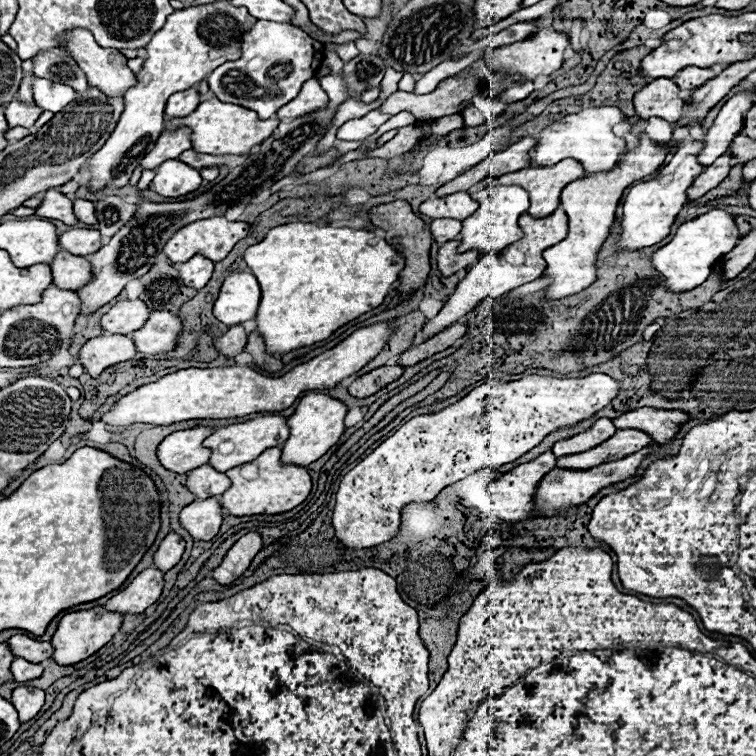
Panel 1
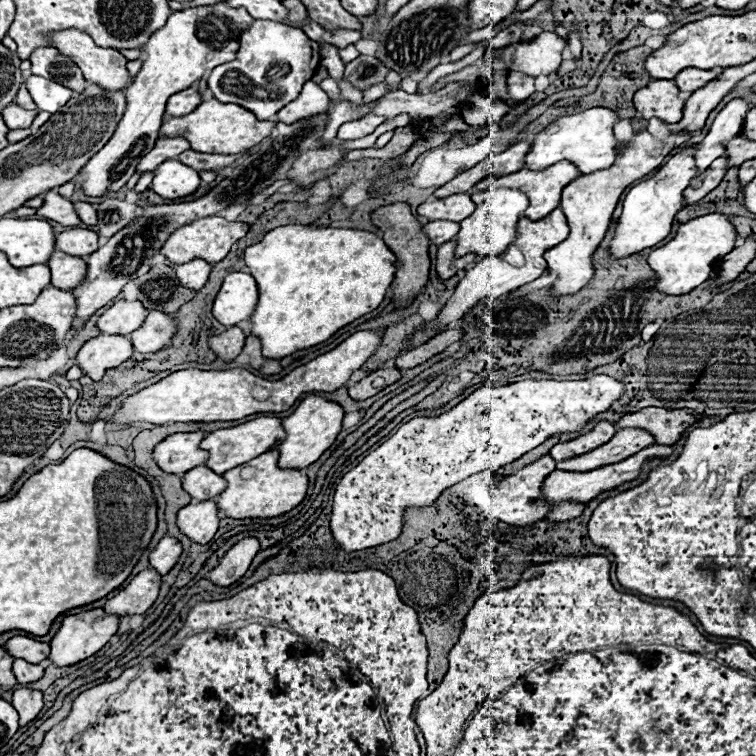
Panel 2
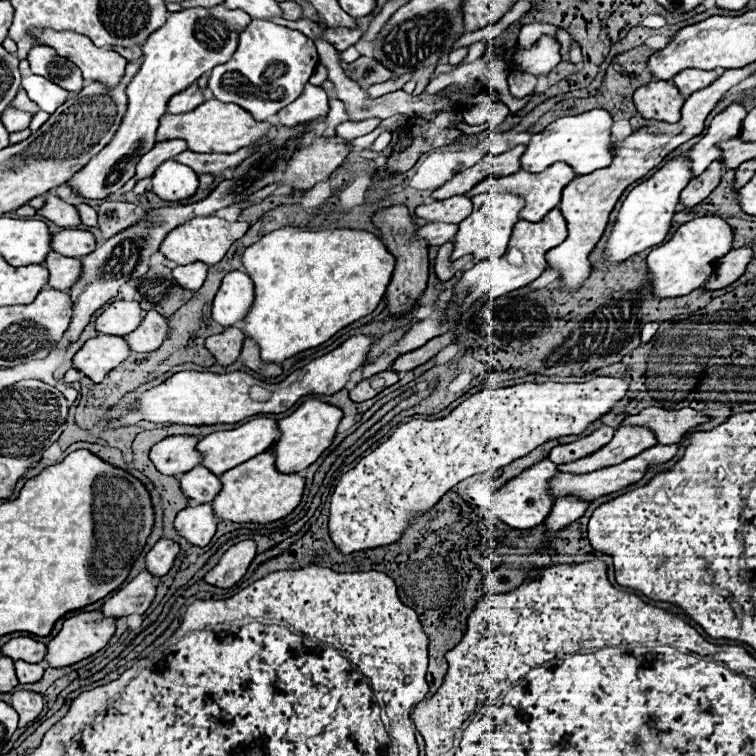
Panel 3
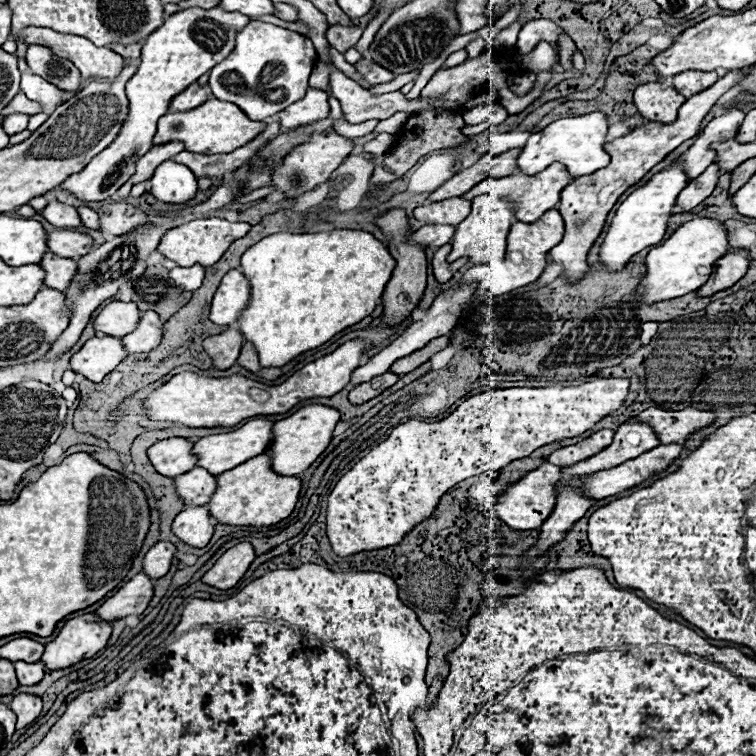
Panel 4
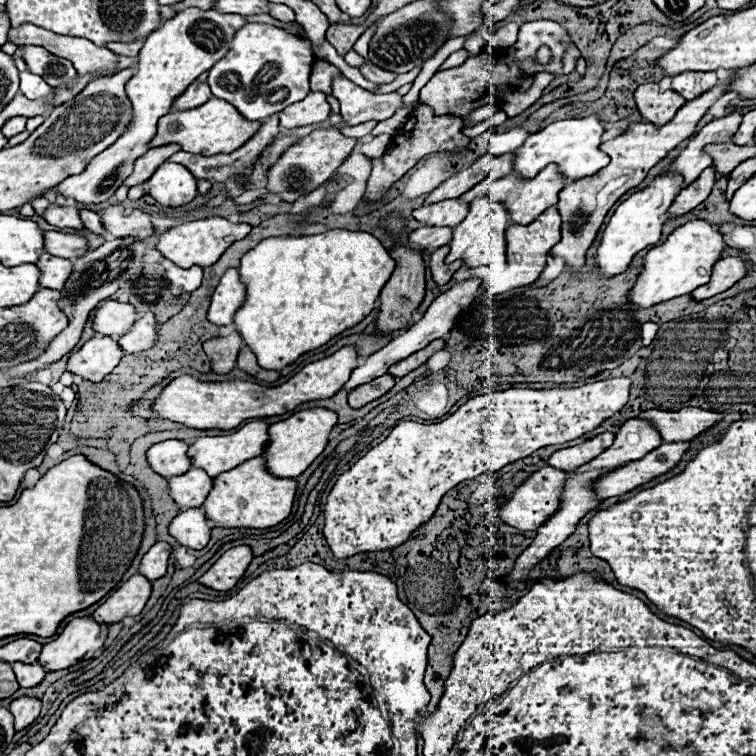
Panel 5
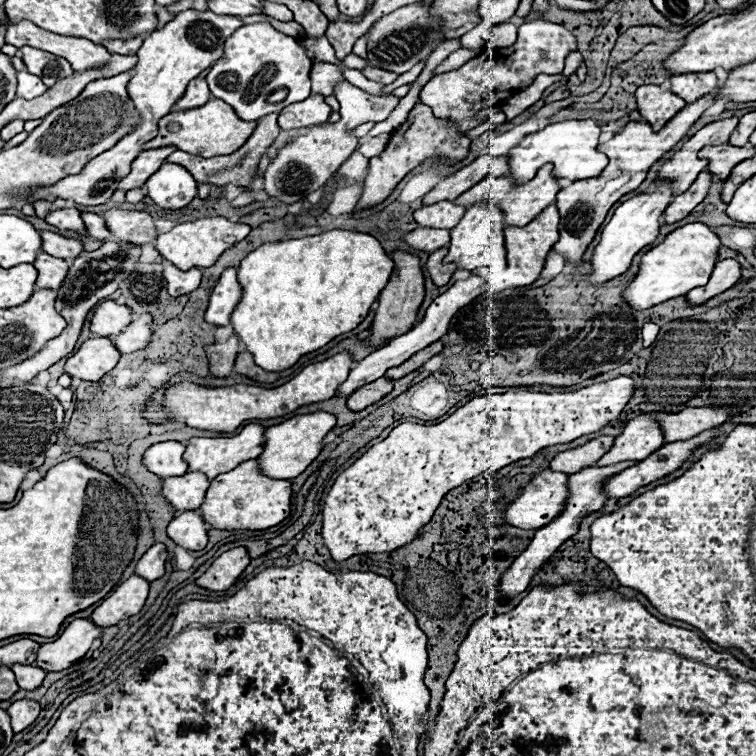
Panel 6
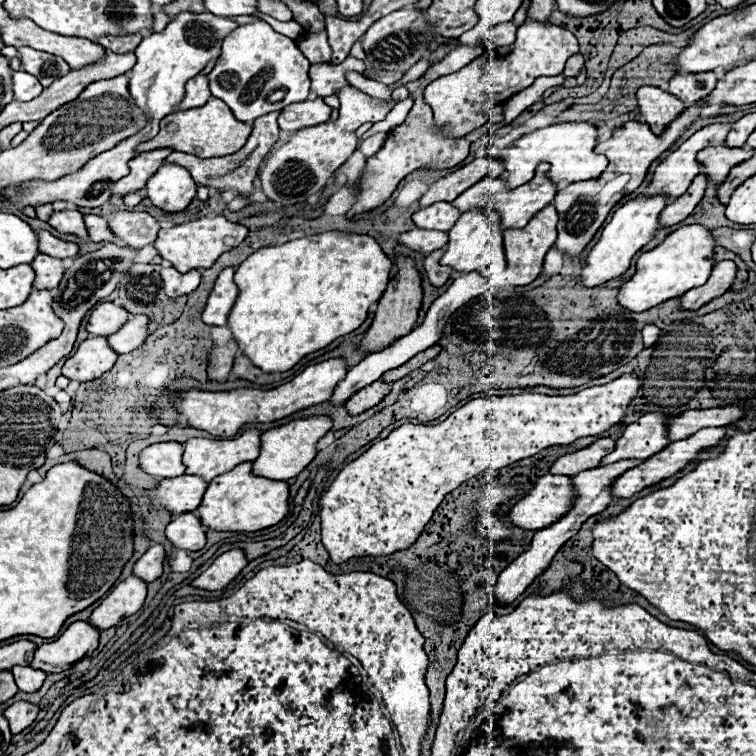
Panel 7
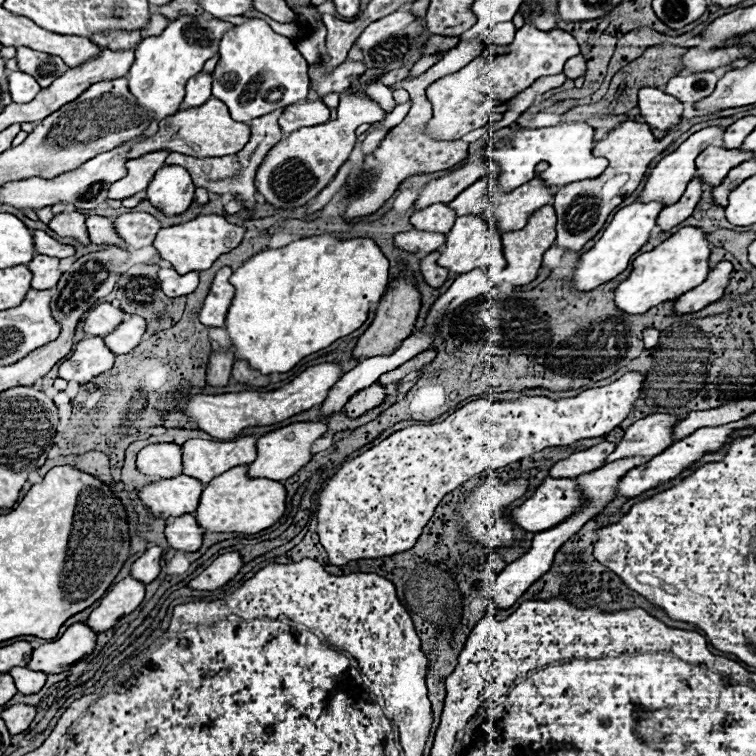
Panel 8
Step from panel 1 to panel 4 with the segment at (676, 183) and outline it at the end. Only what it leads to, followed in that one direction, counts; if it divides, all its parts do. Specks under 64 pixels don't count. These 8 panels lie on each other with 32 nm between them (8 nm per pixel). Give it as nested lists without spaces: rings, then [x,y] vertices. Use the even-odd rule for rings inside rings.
[[[672,162],[670,166],[666,166],[658,174],[654,174],[644,186],[638,186],[620,204],[620,208],[608,228],[606,240],[602,244],[600,262],[604,262],[610,270],[620,270],[634,254],[638,254],[640,250],[644,250],[648,246],[656,246],[658,242],[662,242],[668,220],[672,216],[672,208],[676,204],[676,198],[682,192],[682,188],[686,188],[686,184],[688,184],[688,174],[680,166],[680,162]]]

